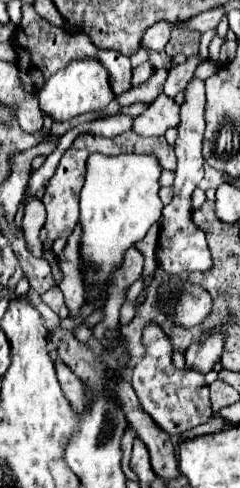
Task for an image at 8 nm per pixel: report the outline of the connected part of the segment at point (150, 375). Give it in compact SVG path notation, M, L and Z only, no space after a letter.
M148 324L144 328L144 346L146 346L146 356L142 362L134 366L134 374L132 374L132 386L136 390L142 408L172 438L184 434L186 430L198 424L204 424L212 414L204 376L200 372L178 370L172 364L172 342L168 340L168 336L164 336L164 332L156 324Z

